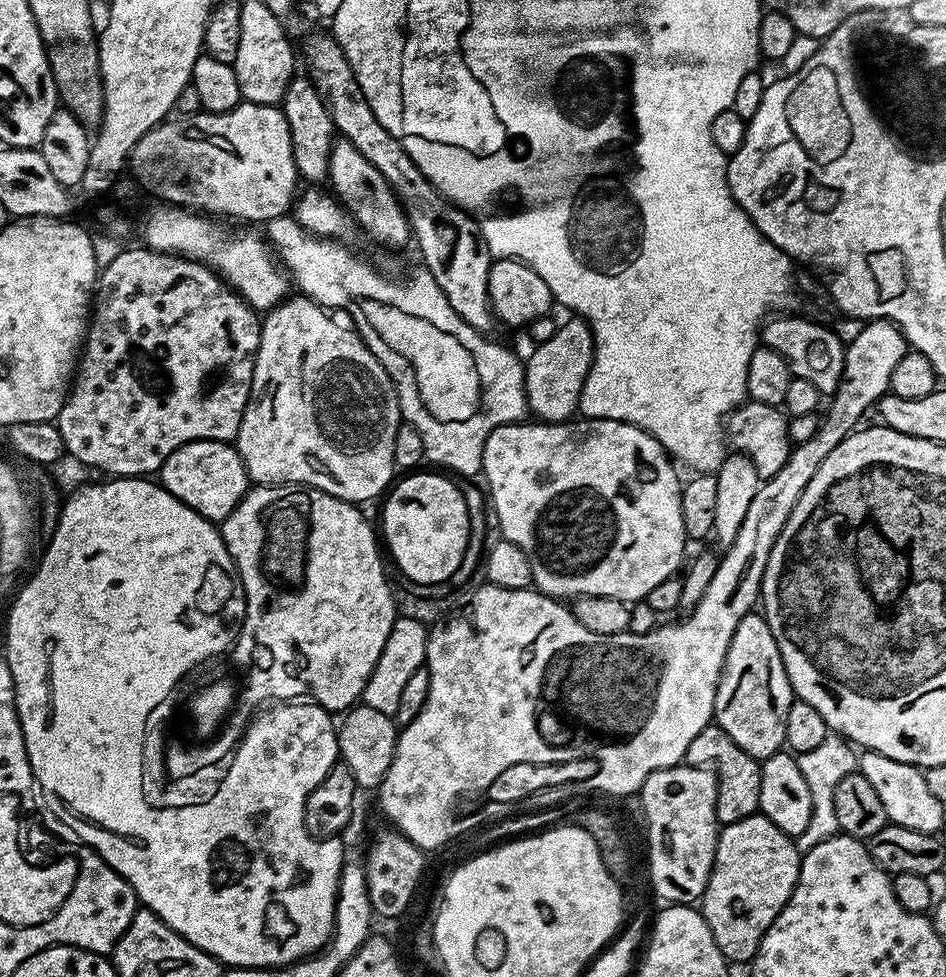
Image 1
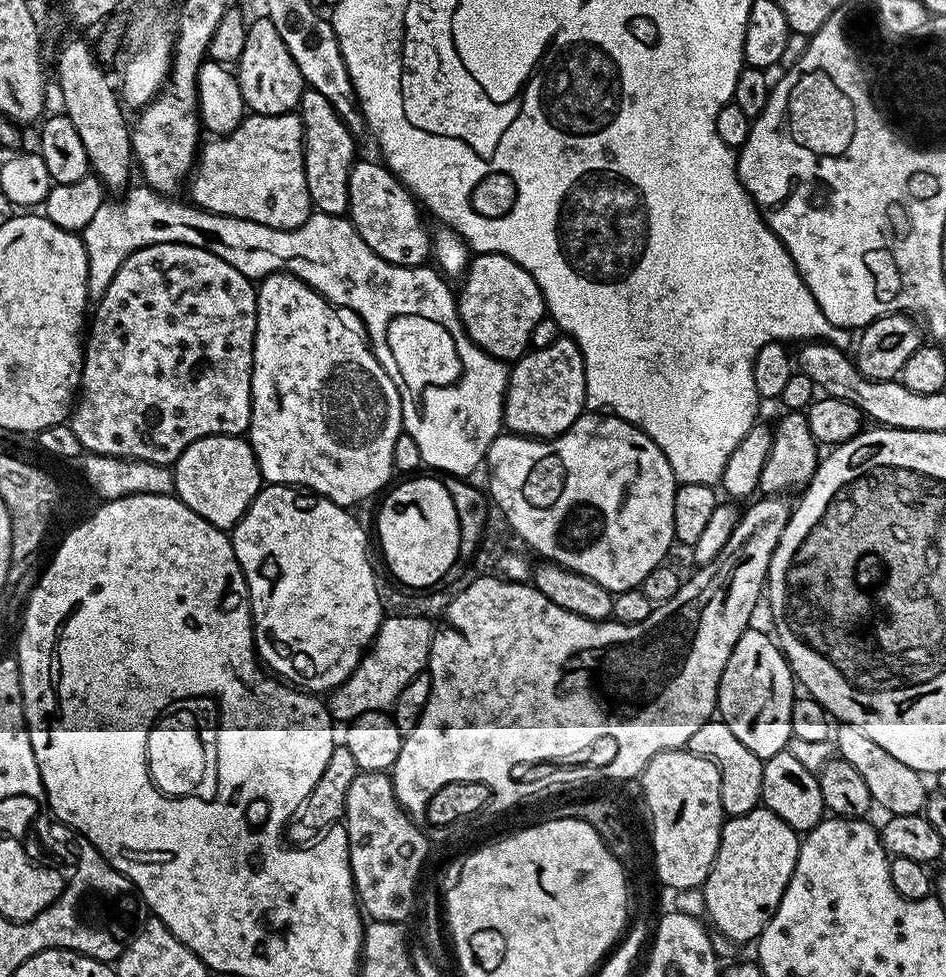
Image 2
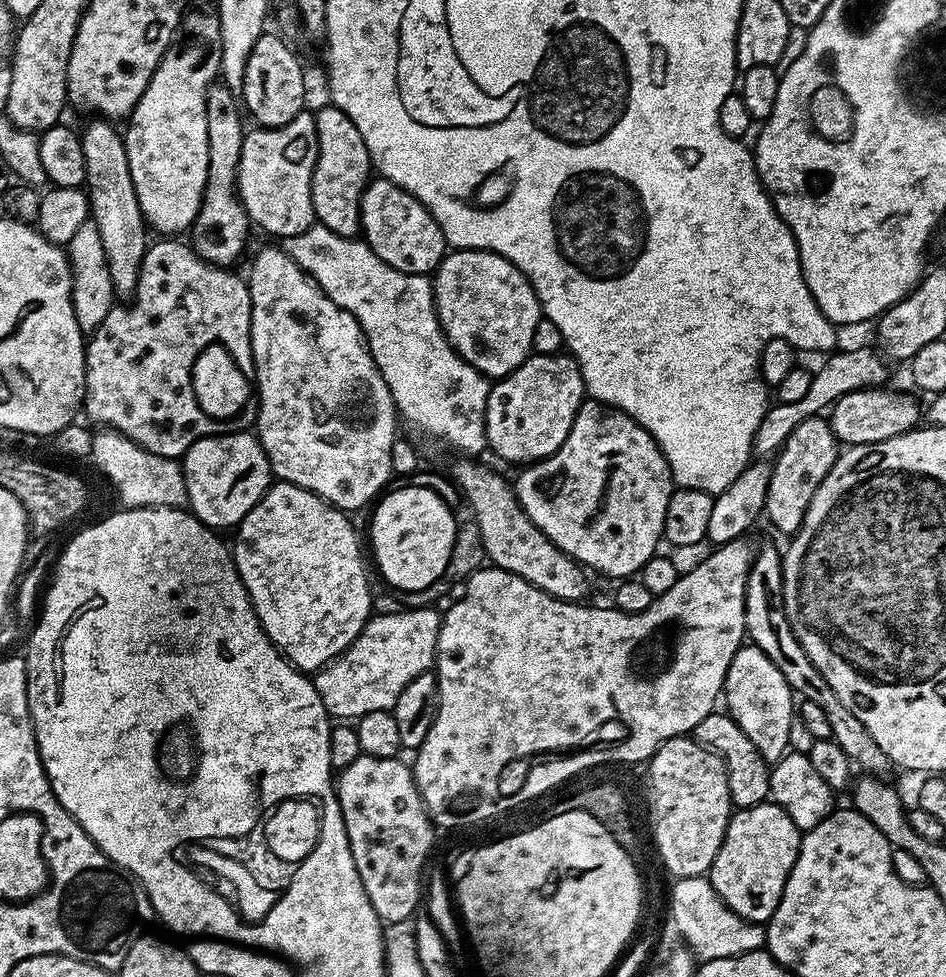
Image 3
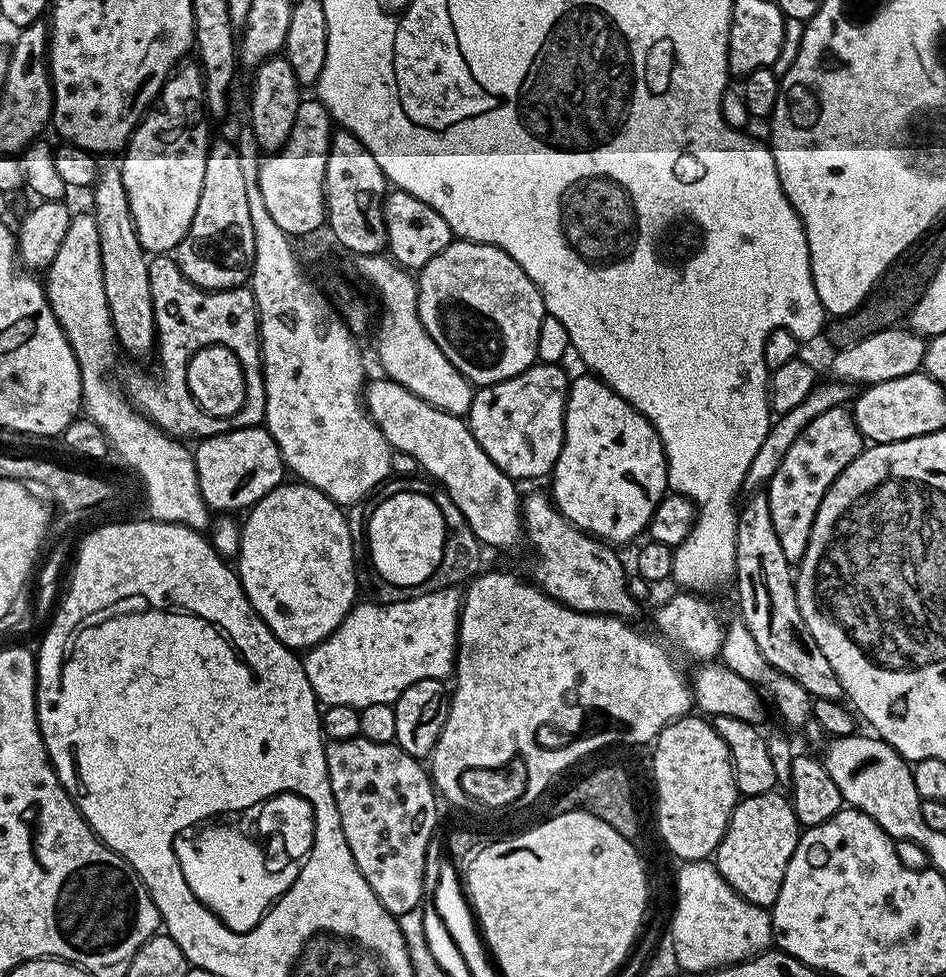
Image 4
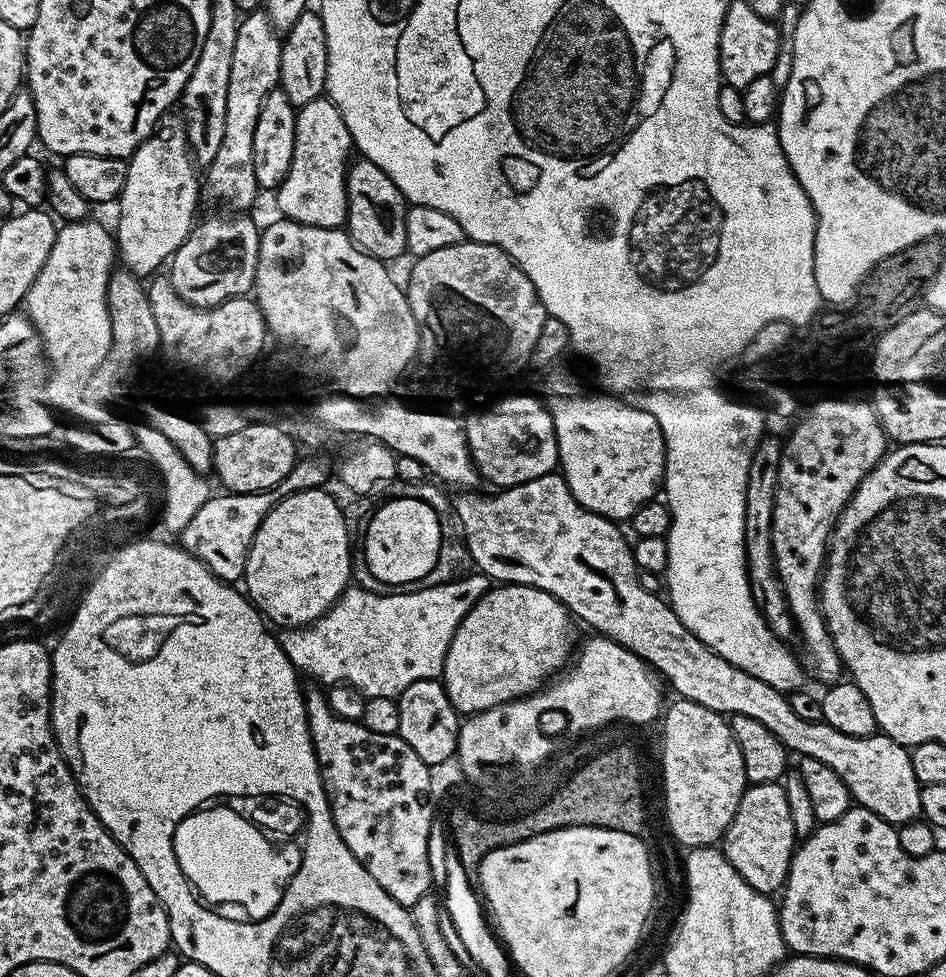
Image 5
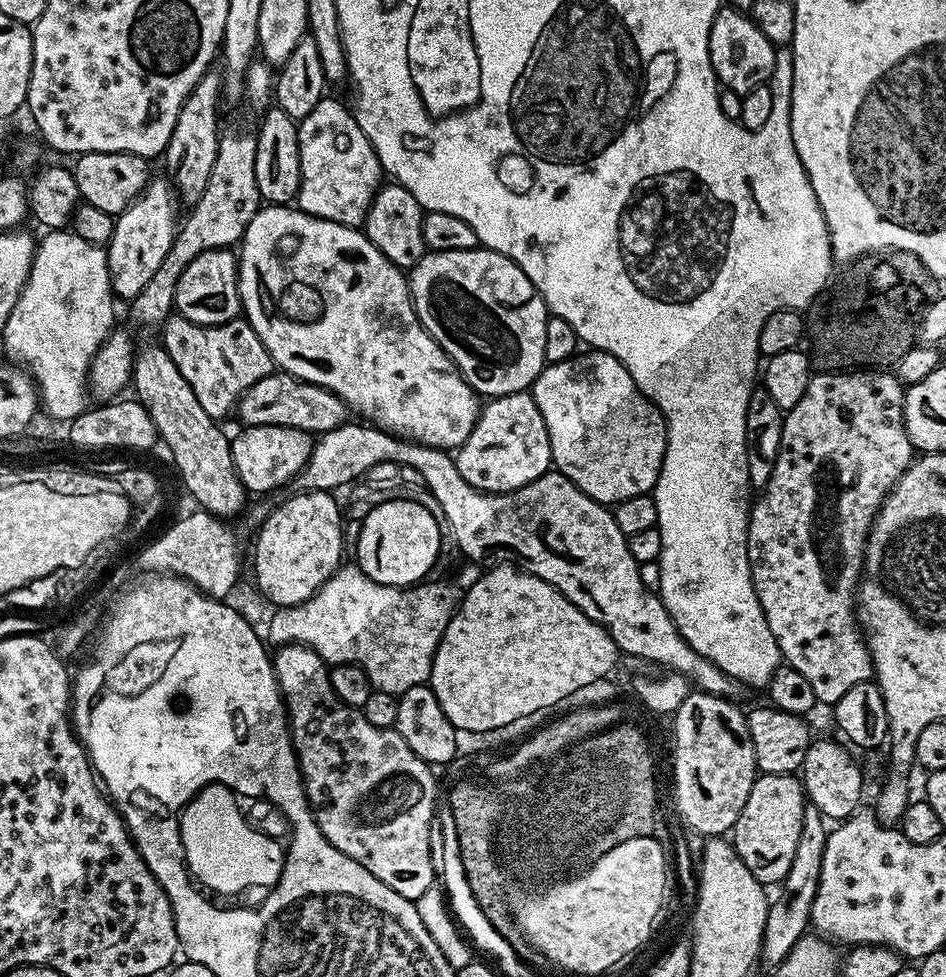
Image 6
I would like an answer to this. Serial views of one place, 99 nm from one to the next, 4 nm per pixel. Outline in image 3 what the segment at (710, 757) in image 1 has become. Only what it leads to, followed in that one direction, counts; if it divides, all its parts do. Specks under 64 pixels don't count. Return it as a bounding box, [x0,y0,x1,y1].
[690,710,769,809]

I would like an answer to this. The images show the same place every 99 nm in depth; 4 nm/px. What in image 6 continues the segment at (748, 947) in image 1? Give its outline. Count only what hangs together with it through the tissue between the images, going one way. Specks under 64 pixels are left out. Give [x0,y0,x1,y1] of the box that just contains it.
[730,775,805,885]

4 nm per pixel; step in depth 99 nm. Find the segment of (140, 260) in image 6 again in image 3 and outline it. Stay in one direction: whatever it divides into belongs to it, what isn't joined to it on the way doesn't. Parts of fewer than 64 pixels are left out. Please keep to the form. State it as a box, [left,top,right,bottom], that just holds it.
[122,11,222,234]

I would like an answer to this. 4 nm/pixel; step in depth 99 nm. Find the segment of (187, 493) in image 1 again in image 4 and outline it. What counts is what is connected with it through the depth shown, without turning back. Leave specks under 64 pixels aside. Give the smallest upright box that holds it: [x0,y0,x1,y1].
[194,427,285,514]

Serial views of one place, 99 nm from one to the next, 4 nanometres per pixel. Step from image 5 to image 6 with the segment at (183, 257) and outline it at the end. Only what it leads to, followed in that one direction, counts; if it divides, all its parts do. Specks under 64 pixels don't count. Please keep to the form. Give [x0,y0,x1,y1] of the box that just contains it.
[174,248,242,326]

